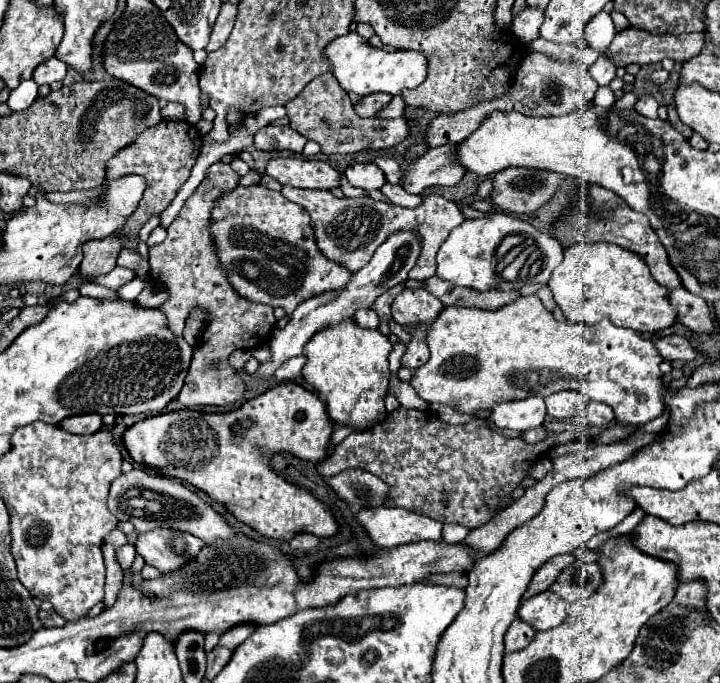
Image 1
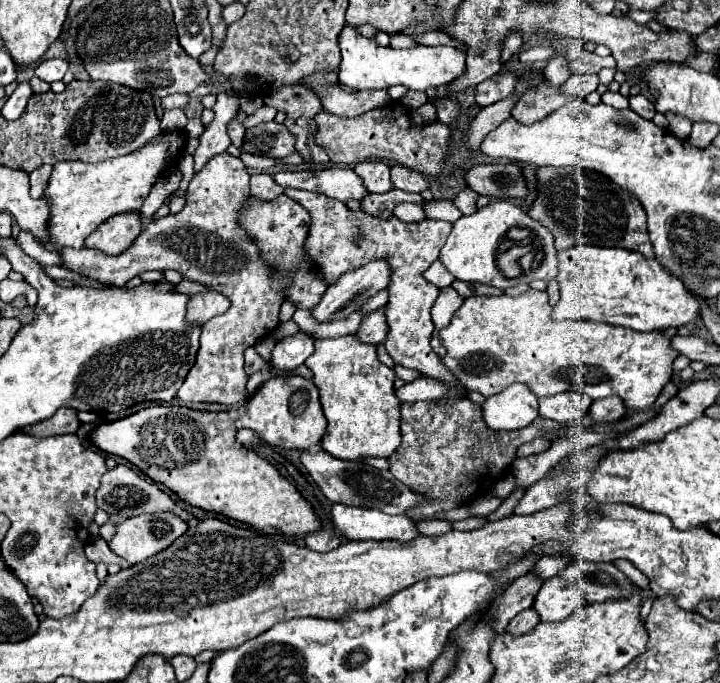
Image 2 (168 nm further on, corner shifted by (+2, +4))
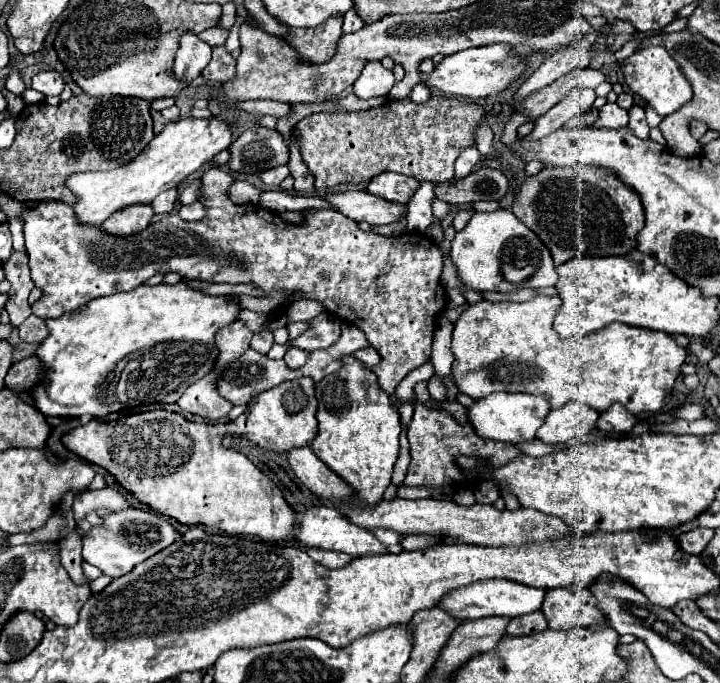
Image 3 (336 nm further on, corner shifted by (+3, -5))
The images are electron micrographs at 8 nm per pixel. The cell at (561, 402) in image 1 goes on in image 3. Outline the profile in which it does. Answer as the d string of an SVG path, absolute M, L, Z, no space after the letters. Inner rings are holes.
M566 403L564 407L550 409L536 437L548 445L566 443L574 437L586 435L596 427L598 411L582 403Z

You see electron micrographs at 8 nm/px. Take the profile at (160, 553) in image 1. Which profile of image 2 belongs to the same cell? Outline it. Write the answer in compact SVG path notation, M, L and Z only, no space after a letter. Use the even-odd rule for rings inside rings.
M139 514L139 516L125 518L121 524L117 524L115 534L107 544L109 544L111 552L125 558L129 564L137 564L137 562L147 560L153 554L159 554L159 550L165 550L185 530L187 530L187 524L179 518L175 518L175 514Z

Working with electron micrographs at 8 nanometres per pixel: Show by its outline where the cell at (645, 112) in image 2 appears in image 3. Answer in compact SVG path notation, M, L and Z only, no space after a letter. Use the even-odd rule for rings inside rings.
M632 105L628 113L630 113L628 129L630 129L634 135L640 135L642 139L646 139L648 133L650 133L650 125L646 123L646 111L644 111L640 105Z

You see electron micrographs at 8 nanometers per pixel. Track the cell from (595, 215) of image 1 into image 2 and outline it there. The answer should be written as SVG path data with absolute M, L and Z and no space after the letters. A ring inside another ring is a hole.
M575 166L539 168L537 198L529 208L529 216L541 222L555 236L557 250L567 250L579 244L591 244L635 250L641 252L645 258L655 256L653 246L649 242L647 218L641 202L595 170L579 170Z

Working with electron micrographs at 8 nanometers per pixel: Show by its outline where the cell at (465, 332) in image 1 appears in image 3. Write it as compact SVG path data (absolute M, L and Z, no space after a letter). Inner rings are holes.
M536 295L534 299L524 303L480 301L470 305L454 323L452 333L452 353L456 357L452 373L460 391L470 395L472 399L484 399L486 395L496 391L534 393L544 395L552 409L562 407L570 401L580 401L594 407L596 411L606 411L606 407L610 407L612 403L622 403L634 415L658 413L670 399L674 381L680 375L680 365L686 359L684 347L680 347L666 333L630 327L624 323L610 323L586 337L564 339L552 327L554 311L558 309L558 305L560 297L544 295Z

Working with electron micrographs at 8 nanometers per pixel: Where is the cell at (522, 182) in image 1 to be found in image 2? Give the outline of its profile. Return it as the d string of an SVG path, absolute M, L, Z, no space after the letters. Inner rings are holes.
M477 164L465 174L465 184L479 196L525 198L527 186L521 168L515 164Z

